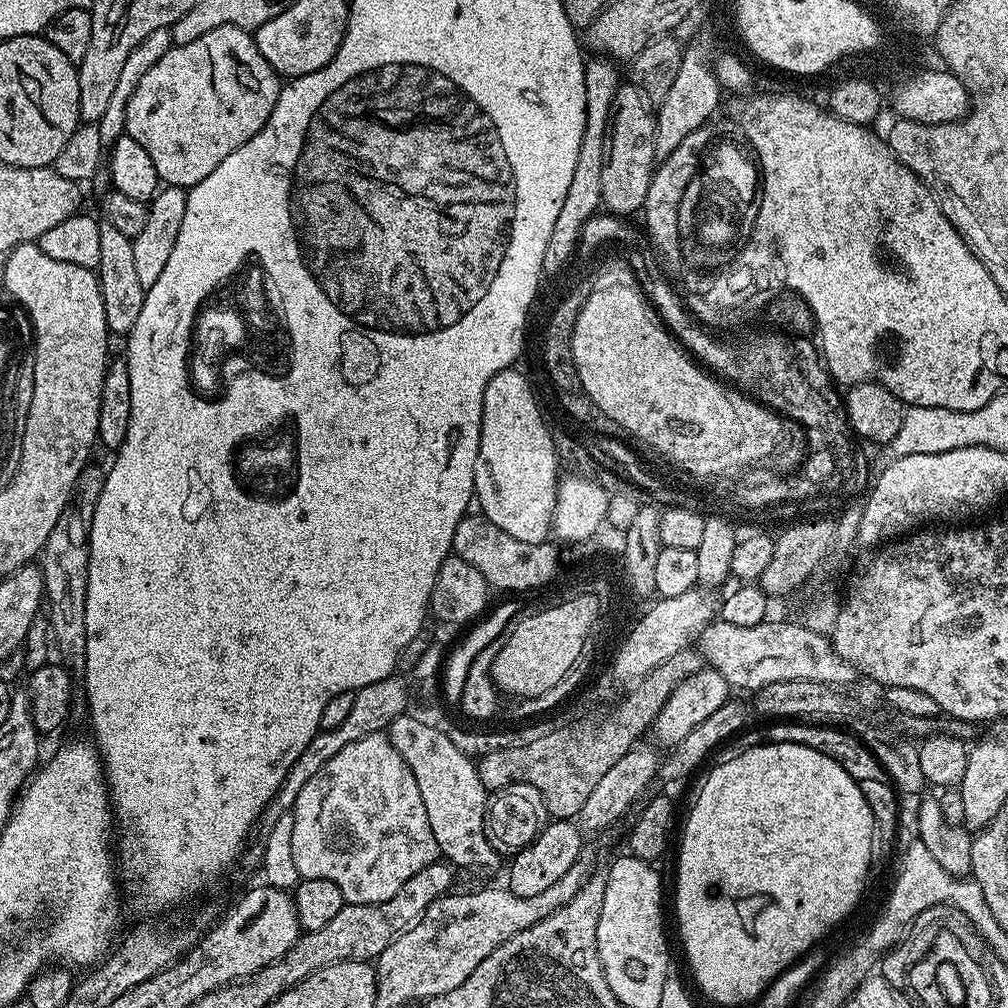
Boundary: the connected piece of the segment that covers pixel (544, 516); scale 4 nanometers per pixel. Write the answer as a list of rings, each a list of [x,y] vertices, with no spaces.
[[[515,367],[502,370],[490,378],[482,402],[482,430],[478,446],[478,462],[474,466],[474,500],[485,518],[520,542],[542,543],[552,532],[552,519],[556,509],[556,489],[562,474],[555,471],[552,447],[547,432],[537,416],[535,404],[528,388],[533,385],[529,377],[516,372]]]

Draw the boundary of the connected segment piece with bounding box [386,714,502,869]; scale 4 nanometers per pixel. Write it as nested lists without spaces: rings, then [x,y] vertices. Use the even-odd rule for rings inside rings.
[[[403,714],[393,721],[386,735],[392,745],[402,754],[406,766],[414,774],[414,782],[418,782],[418,790],[422,790],[422,802],[426,806],[426,818],[430,822],[430,830],[434,834],[434,842],[438,842],[440,856],[447,863],[460,868],[496,868],[502,863],[500,853],[490,846],[484,829],[484,811],[488,808],[489,793],[480,781],[480,769],[477,761],[458,750],[450,738],[444,733],[443,727],[429,723],[427,719],[419,720],[411,714]]]

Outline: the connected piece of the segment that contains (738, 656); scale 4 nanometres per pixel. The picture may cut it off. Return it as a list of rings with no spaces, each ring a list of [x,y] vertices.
[[[716,618],[707,624],[698,637],[698,651],[704,657],[707,667],[718,670],[722,678],[733,689],[752,688],[759,690],[770,686],[774,682],[794,682],[794,678],[810,678],[810,682],[822,682],[833,686],[848,686],[852,679],[857,679],[856,669],[850,666],[837,654],[831,639],[822,633],[815,633],[802,622],[791,624],[788,620],[769,618],[758,626],[730,626],[730,622]]]

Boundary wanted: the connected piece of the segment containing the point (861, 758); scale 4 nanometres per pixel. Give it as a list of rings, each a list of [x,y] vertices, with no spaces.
[[[776,722],[773,724],[776,724],[773,728],[760,728],[757,732],[741,731],[735,738],[727,741],[719,749],[719,763],[730,762],[730,758],[734,758],[751,748],[756,748],[759,744],[797,744],[798,746],[810,746],[810,750],[818,750],[818,754],[826,754],[826,758],[834,758],[834,762],[838,762],[838,766],[842,766],[842,770],[846,770],[846,774],[850,774],[850,778],[860,782],[874,780],[889,782],[886,770],[859,735],[851,736],[850,733],[840,729],[843,727],[825,726],[820,722]]]

